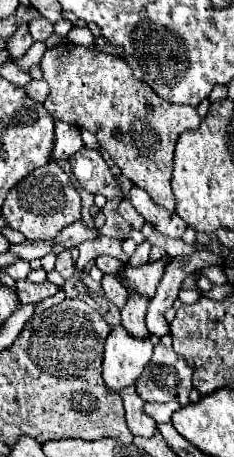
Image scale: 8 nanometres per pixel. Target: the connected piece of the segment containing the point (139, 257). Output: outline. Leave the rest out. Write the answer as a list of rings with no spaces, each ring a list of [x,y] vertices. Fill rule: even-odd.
[[[143,242],[137,246],[135,254],[129,258],[129,264],[131,266],[143,266],[149,262],[149,252],[151,252],[151,244],[149,242]]]

